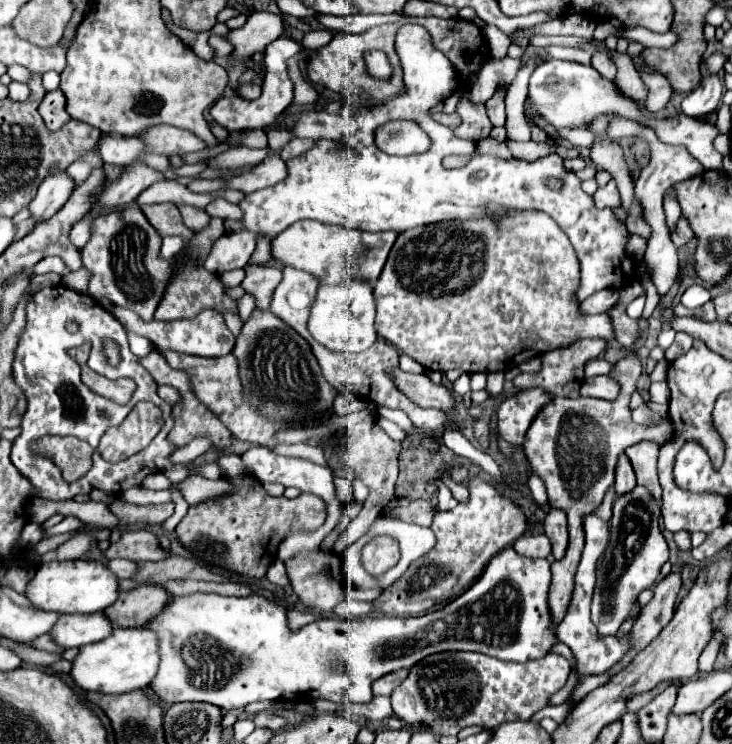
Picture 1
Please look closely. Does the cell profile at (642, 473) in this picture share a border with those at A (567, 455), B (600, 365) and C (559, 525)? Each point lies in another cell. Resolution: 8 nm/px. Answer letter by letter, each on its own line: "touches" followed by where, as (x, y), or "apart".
A: touches (643, 440)
B: apart
C: apart

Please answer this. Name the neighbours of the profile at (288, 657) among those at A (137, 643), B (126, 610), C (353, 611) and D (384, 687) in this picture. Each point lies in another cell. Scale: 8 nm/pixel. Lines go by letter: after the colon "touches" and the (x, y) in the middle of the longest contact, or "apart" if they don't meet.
A: touches (158, 652)
B: touches (158, 613)
C: touches (352, 619)
D: touches (384, 675)

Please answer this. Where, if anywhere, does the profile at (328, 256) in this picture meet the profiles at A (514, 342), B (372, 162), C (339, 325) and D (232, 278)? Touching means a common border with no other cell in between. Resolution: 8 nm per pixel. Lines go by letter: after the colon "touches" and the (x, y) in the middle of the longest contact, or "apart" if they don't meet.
A: touches (386, 259)
B: touches (322, 222)
C: touches (346, 281)
D: apart

